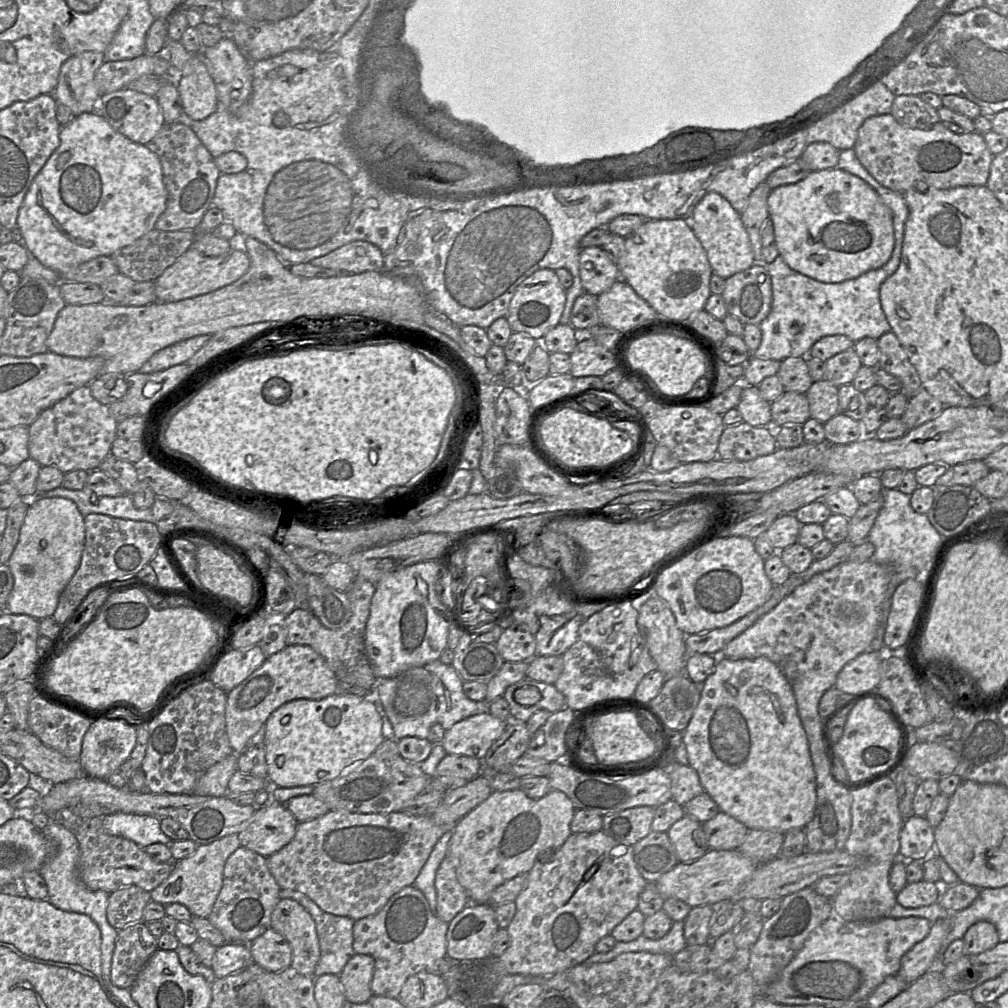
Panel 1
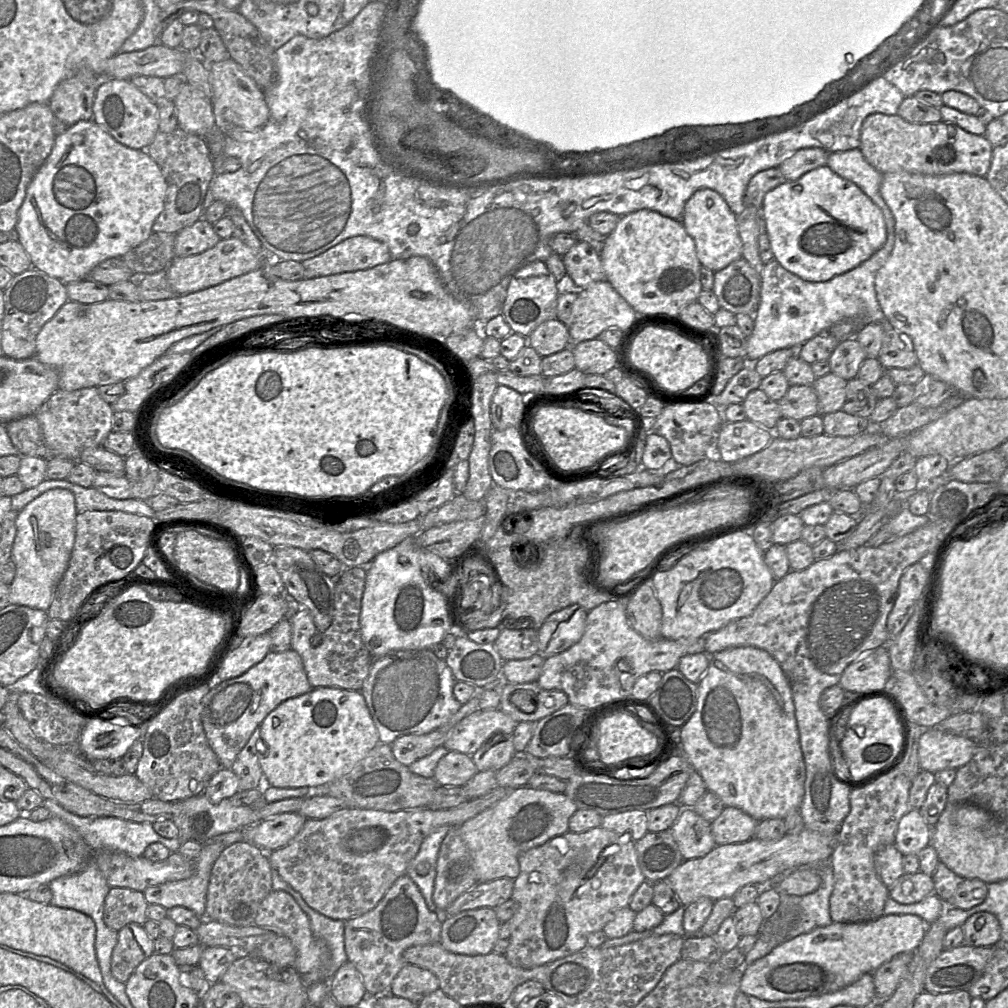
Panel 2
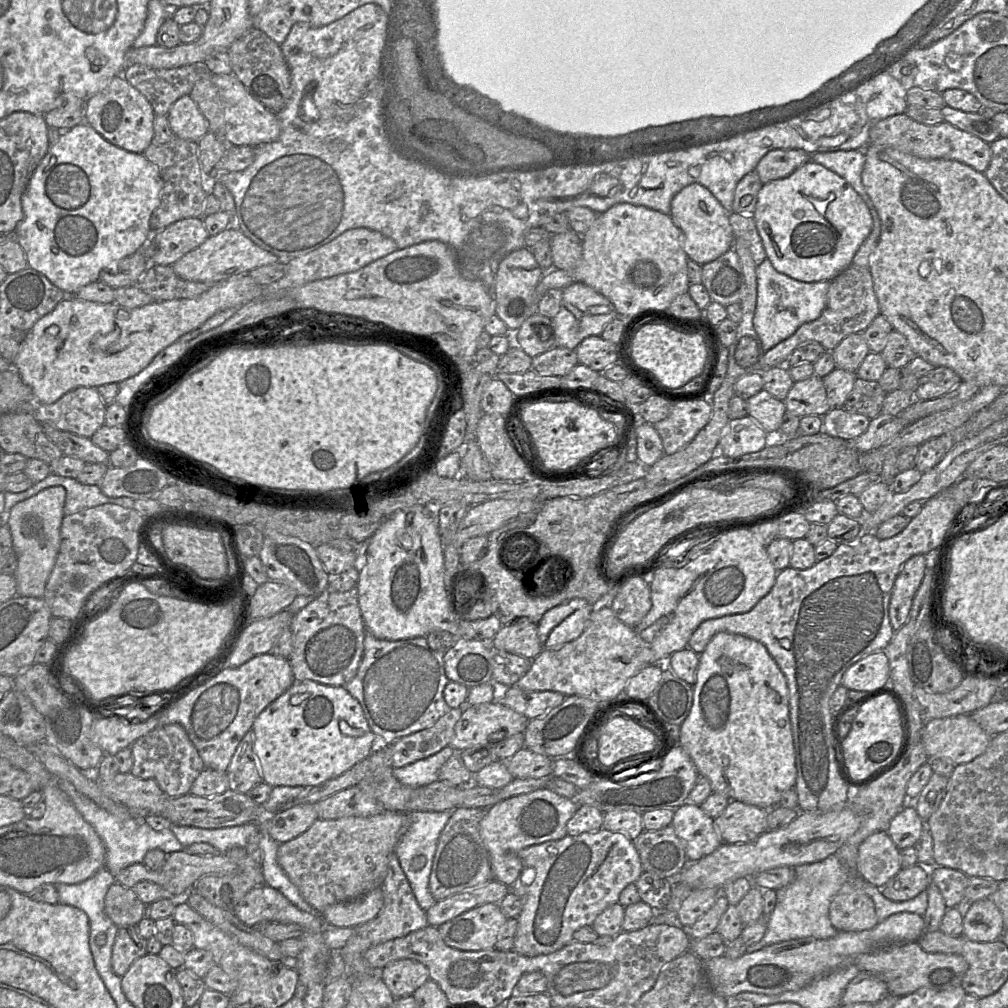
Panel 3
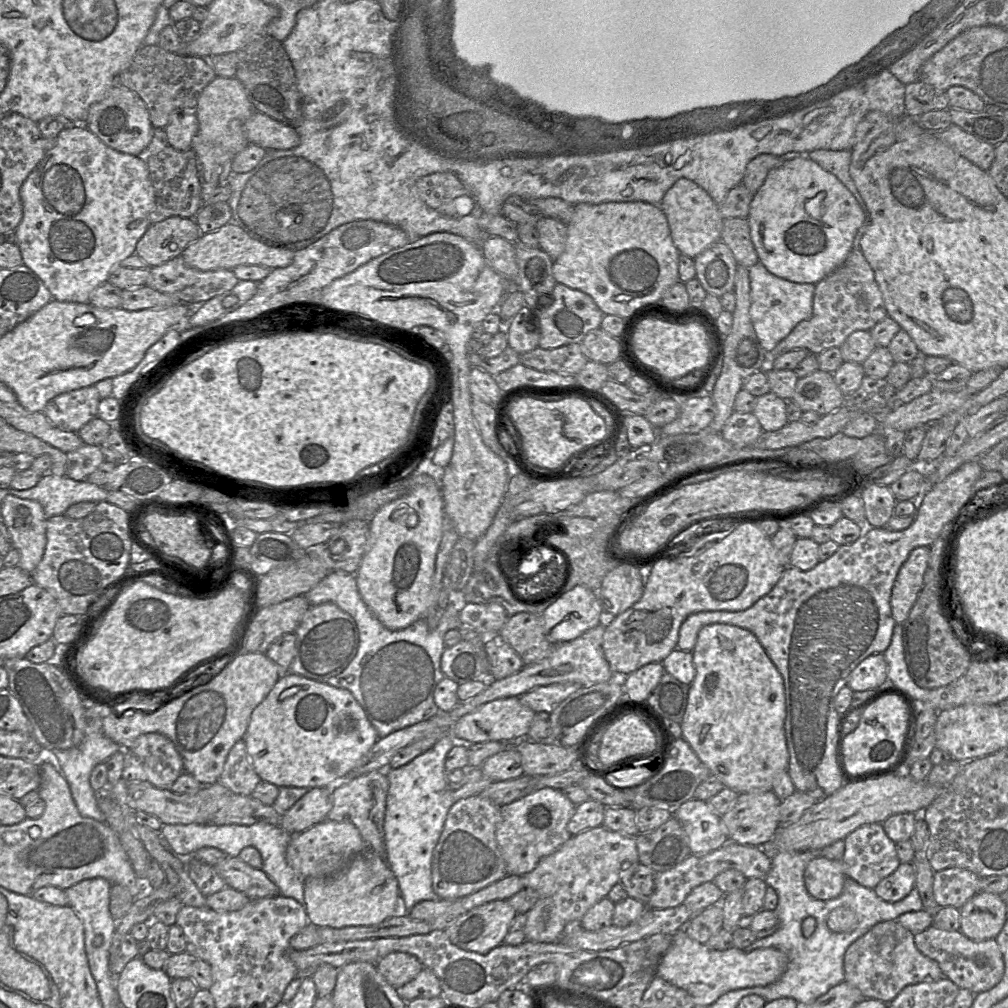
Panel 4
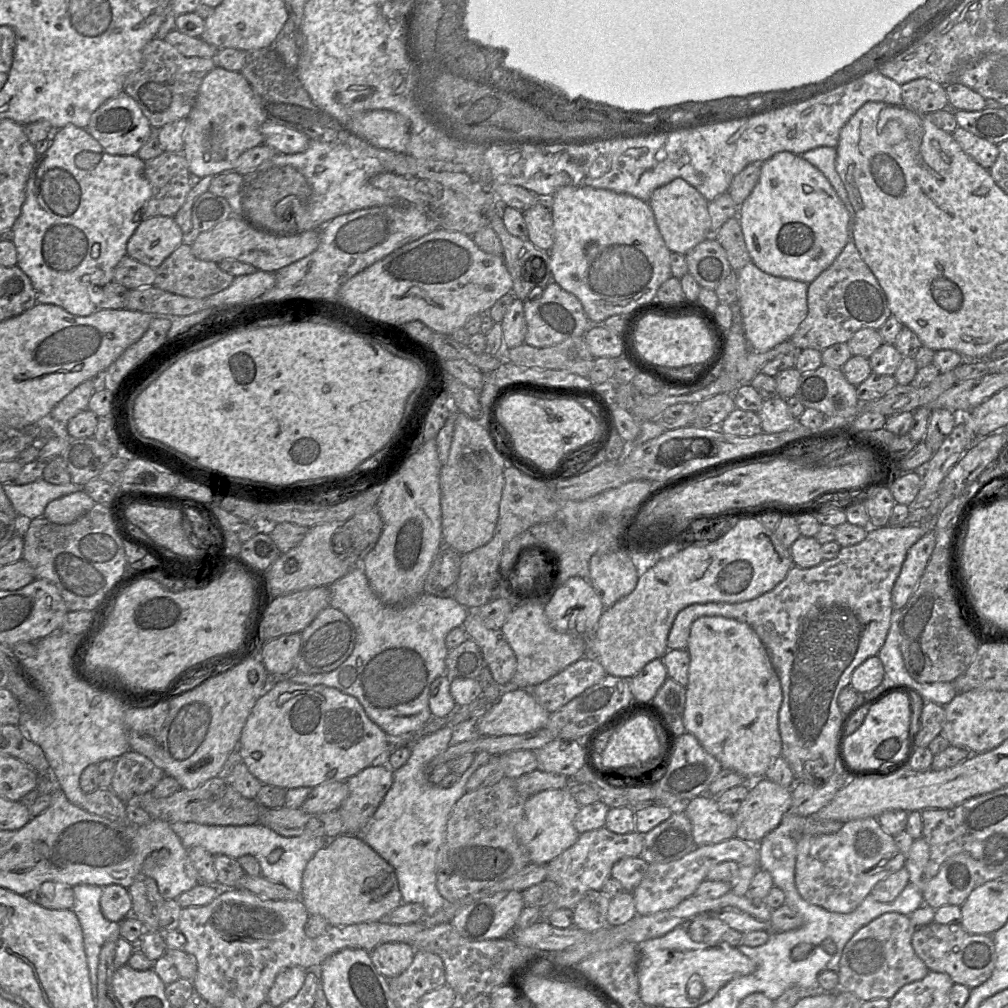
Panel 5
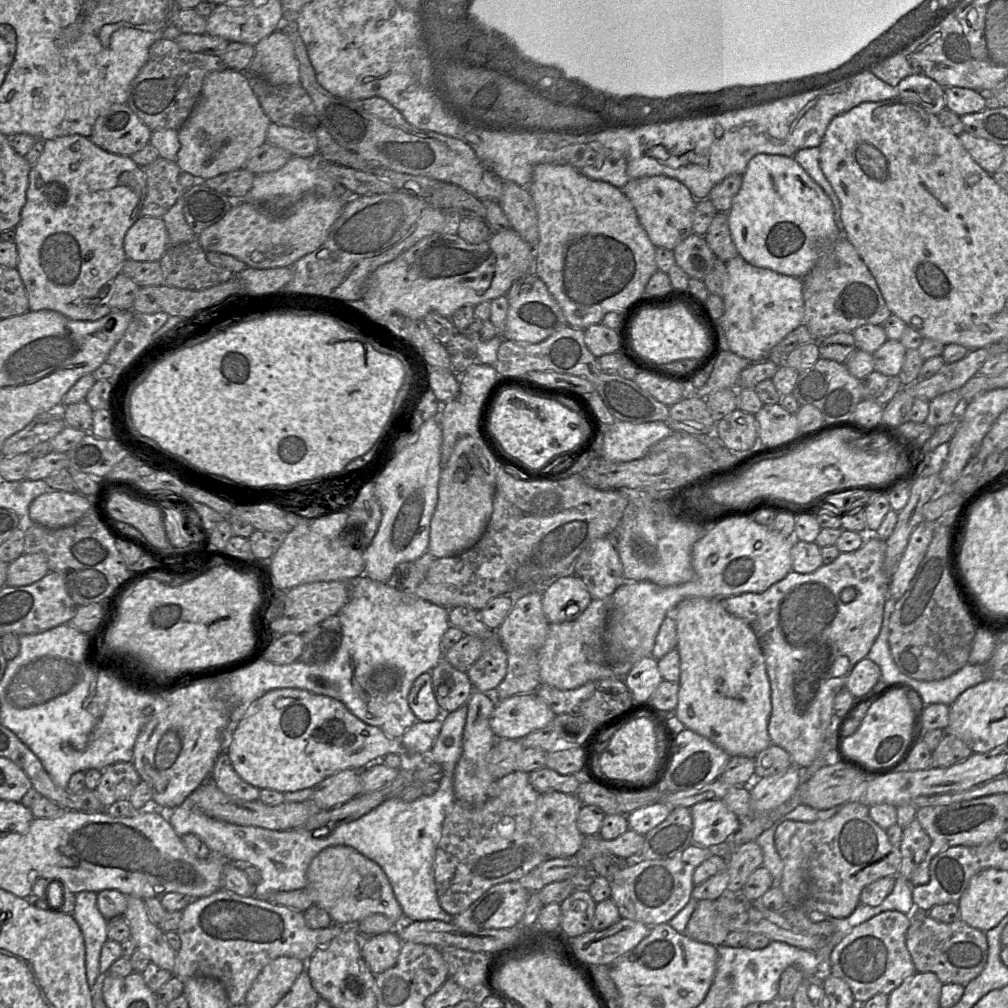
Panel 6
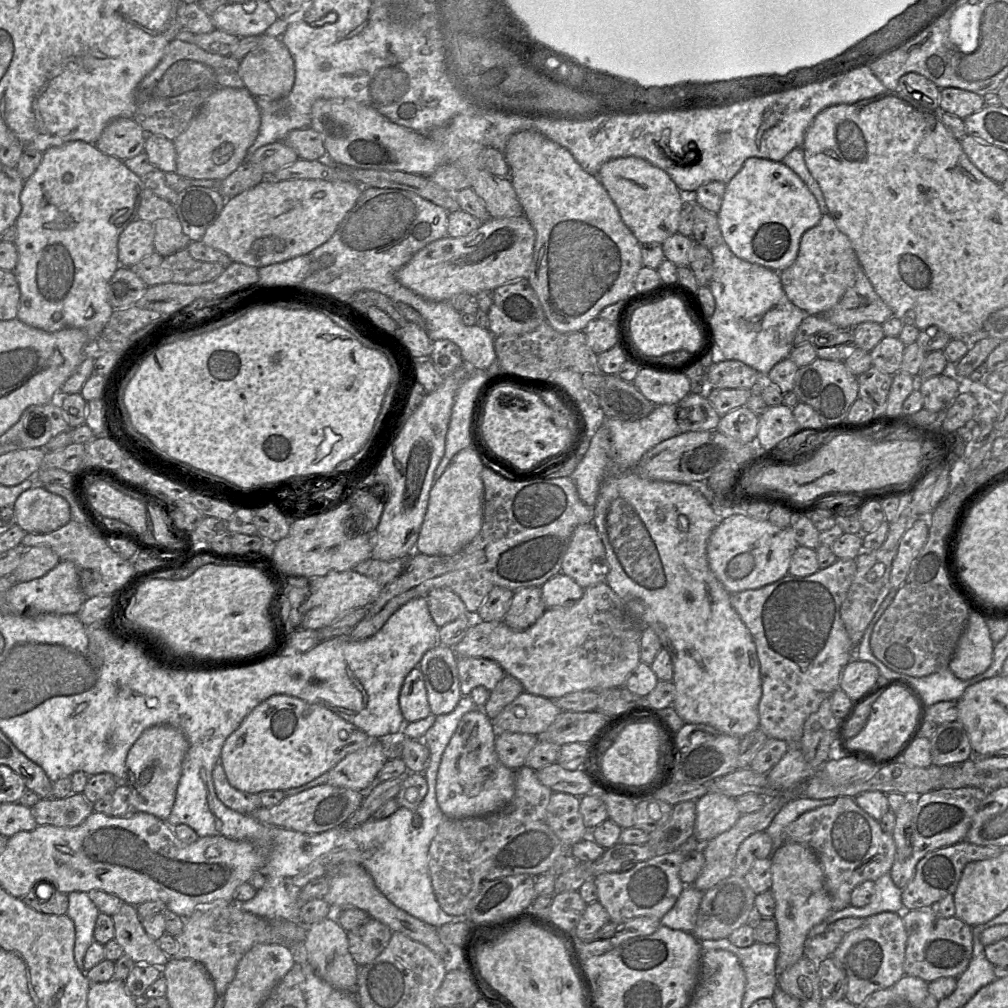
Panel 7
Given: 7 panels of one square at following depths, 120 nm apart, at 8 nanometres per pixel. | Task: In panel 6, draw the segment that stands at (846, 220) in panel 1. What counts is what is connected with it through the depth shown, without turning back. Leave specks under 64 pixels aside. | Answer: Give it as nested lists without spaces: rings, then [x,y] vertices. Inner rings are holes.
[[[757,154],[749,161],[741,188],[732,200],[728,223],[738,255],[746,262],[797,278],[804,278],[815,266],[819,242],[834,241],[842,235],[835,222],[834,206],[824,190],[793,157],[775,154]]]

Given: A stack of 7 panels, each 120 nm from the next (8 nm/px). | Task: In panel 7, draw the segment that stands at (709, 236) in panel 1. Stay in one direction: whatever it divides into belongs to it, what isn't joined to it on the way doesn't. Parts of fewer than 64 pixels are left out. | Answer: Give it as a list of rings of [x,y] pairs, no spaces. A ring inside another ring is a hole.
[[[620,157],[604,163],[597,178],[615,203],[621,219],[641,244],[662,244],[678,233],[686,195],[677,188],[664,170],[639,157]]]

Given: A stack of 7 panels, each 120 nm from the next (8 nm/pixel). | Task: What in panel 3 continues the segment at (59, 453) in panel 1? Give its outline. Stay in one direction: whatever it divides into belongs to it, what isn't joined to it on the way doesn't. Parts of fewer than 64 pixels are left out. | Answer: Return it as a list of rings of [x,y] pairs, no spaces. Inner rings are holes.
[[[77,387],[52,404],[36,404],[35,417],[53,427],[91,438],[105,424],[106,404],[98,387]]]

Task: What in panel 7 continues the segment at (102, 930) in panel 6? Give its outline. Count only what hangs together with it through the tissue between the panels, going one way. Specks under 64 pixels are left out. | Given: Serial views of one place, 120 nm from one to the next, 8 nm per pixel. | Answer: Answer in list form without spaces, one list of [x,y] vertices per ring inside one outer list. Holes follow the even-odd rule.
[[[74,891],[68,896],[68,910],[66,915],[70,917],[75,926],[75,945],[74,945],[74,959],[77,967],[84,971],[83,961],[88,947],[94,942],[94,927],[97,917],[100,913],[95,903],[92,901],[89,893]]]

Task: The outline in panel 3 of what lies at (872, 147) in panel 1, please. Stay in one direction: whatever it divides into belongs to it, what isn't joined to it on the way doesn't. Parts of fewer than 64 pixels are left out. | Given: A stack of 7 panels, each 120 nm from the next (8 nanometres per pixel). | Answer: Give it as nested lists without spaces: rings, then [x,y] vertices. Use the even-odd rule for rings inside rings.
[[[905,113],[882,119],[872,126],[869,144],[892,147],[923,159],[955,160],[984,173],[991,161],[990,144],[979,137],[943,121],[936,125],[916,122]]]

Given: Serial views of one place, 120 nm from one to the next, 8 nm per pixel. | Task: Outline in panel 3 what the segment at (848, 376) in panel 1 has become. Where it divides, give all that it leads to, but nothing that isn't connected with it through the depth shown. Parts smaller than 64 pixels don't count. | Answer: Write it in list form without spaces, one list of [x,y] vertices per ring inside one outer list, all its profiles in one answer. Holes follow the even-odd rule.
[[[852,333],[846,336],[831,352],[836,368],[856,373],[870,350],[863,333]]]

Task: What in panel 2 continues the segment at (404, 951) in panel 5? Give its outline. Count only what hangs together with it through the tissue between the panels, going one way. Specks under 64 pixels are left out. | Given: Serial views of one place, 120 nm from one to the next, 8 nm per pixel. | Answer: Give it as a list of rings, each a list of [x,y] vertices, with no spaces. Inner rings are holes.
[[[405,964],[391,983],[391,994],[418,1004],[425,996],[439,989],[437,977],[429,970]]]

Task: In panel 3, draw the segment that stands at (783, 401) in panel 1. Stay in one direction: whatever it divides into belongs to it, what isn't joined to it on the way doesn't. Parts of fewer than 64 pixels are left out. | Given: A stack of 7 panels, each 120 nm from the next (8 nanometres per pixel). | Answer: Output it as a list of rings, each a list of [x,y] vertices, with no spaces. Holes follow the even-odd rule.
[[[816,375],[794,382],[784,403],[787,411],[800,417],[823,417],[831,409],[823,380]]]

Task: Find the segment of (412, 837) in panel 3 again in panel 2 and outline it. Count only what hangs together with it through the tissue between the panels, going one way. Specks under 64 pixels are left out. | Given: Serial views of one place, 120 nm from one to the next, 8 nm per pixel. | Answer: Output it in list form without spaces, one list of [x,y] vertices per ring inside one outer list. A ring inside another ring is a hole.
[[[443,826],[428,835],[423,840],[417,855],[409,862],[406,872],[419,888],[427,908],[434,913],[437,910],[433,902],[437,857],[441,843],[450,828]]]

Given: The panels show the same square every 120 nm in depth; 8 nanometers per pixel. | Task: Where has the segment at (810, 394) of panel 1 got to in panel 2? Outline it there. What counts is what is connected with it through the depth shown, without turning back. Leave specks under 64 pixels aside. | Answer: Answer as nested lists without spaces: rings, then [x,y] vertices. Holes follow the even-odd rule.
[[[831,372],[816,378],[812,386],[818,399],[819,415],[842,409],[846,400],[847,382],[844,378]]]

